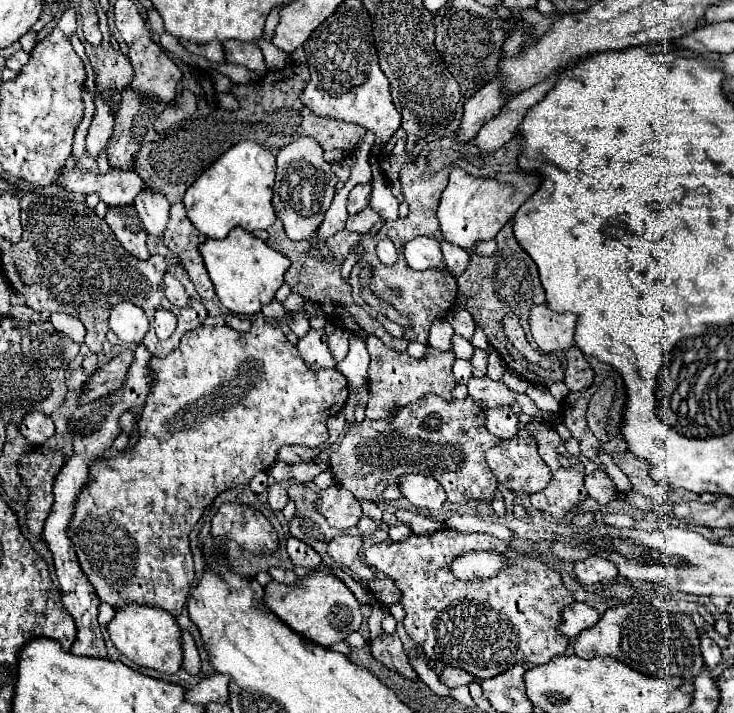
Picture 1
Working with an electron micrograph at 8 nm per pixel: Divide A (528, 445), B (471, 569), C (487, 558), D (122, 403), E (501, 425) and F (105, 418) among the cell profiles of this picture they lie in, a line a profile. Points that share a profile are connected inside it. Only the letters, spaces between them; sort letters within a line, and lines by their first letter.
A
B C
D F
E

